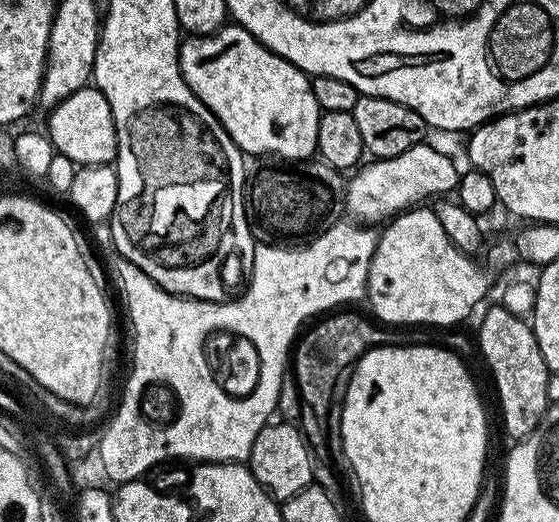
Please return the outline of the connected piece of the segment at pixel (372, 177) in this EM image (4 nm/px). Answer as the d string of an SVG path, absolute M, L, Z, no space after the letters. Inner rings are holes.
M428 145L410 148L410 152L402 152L402 156L369 161L357 169L347 179L344 188L347 217L360 224L384 224L405 210L423 203L423 198L435 199L437 196L451 195L460 184L461 171L456 170L450 155Z

